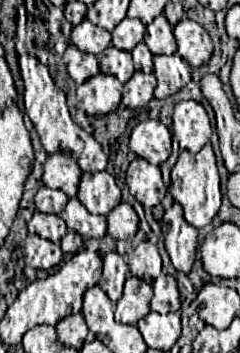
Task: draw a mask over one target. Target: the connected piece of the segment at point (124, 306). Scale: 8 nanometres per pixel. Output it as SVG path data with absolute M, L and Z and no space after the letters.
M128 276L124 296L116 302L114 318L122 324L136 324L150 312L152 286L136 276Z

